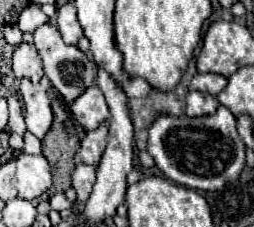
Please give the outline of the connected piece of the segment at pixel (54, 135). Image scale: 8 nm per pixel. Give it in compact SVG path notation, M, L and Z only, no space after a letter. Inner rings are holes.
M54 88L50 90L50 100L54 110L54 122L46 138L42 140L42 150L46 160L52 166L53 184L48 194L56 194L56 192L66 192L70 188L70 174L74 170L74 154L78 152L80 140L76 134L70 134L66 130L66 120L70 118L70 112Z

